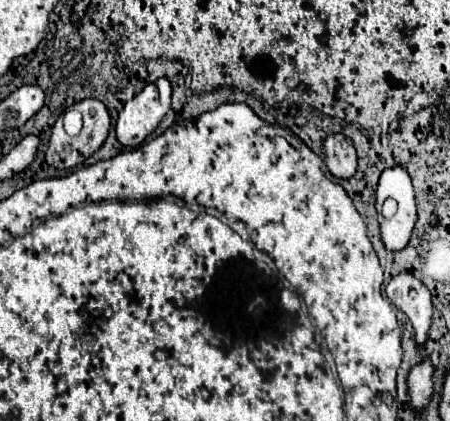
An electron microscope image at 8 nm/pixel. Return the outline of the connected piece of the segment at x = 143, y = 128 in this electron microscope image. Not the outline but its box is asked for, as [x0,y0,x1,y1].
[116,77,172,147]

